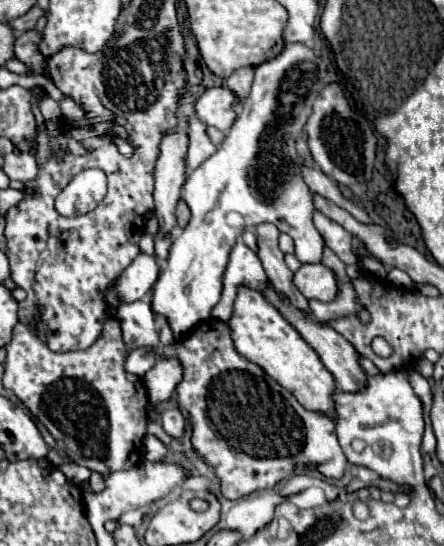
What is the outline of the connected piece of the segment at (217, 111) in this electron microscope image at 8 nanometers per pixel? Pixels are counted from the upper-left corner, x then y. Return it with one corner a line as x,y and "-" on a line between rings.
229,88
205,90
195,102
195,114
205,126
227,132
235,120
237,100

